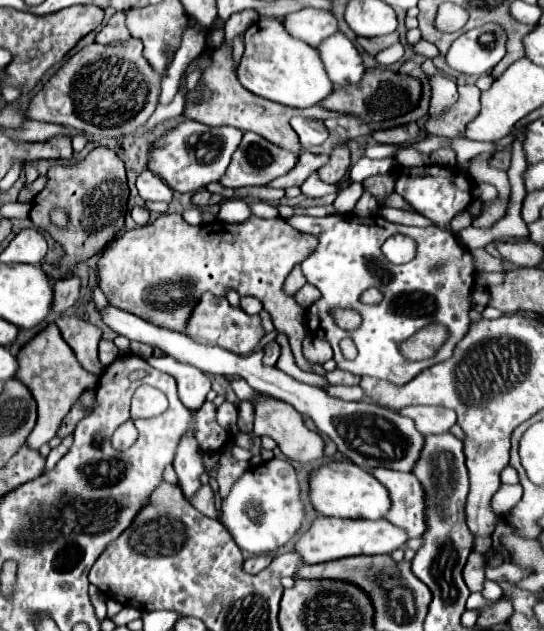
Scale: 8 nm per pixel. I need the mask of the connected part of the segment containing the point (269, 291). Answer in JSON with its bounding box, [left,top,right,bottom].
[98,214,318,372]

